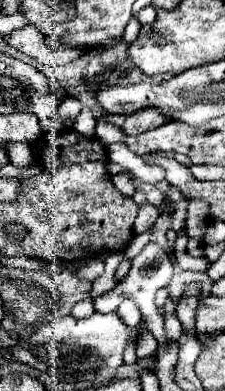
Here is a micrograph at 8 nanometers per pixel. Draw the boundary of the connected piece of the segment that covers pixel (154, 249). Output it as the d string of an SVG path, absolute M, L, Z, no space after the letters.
M148 243L144 247L144 251L136 259L132 259L132 267L130 267L130 273L126 275L126 279L122 279L116 289L94 297L94 307L98 313L110 313L110 311L116 311L124 299L134 299L142 311L142 317L146 319L146 325L150 327L152 335L156 337L156 341L160 345L170 345L172 341L166 337L166 331L164 331L164 315L158 311L158 307L154 303L156 291L166 287L170 283L170 279L172 279L172 261L170 261L168 253L162 247L158 247L156 243Z

